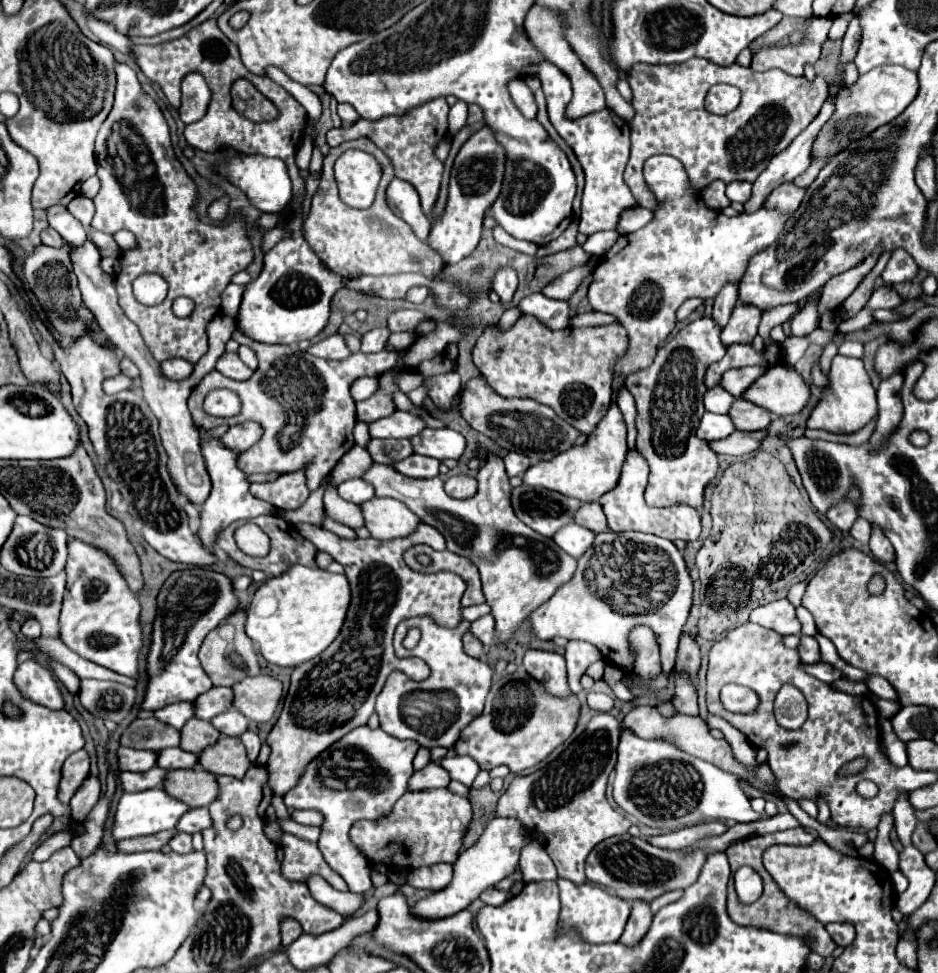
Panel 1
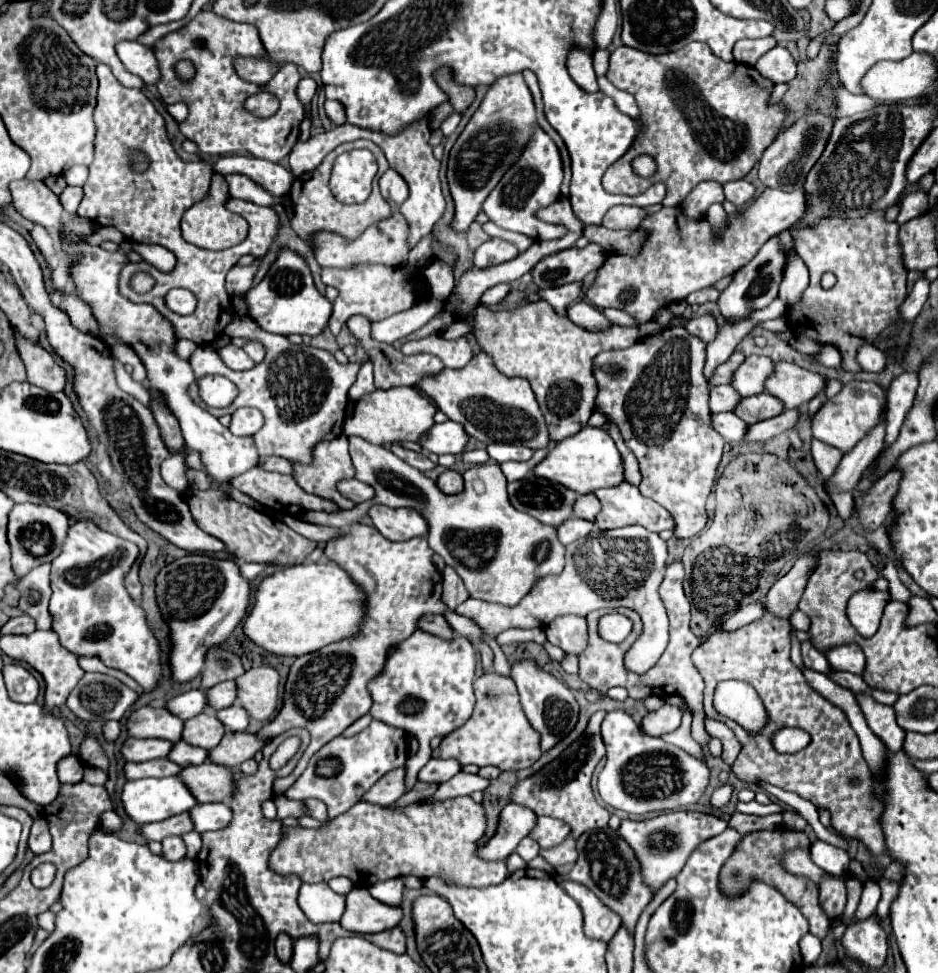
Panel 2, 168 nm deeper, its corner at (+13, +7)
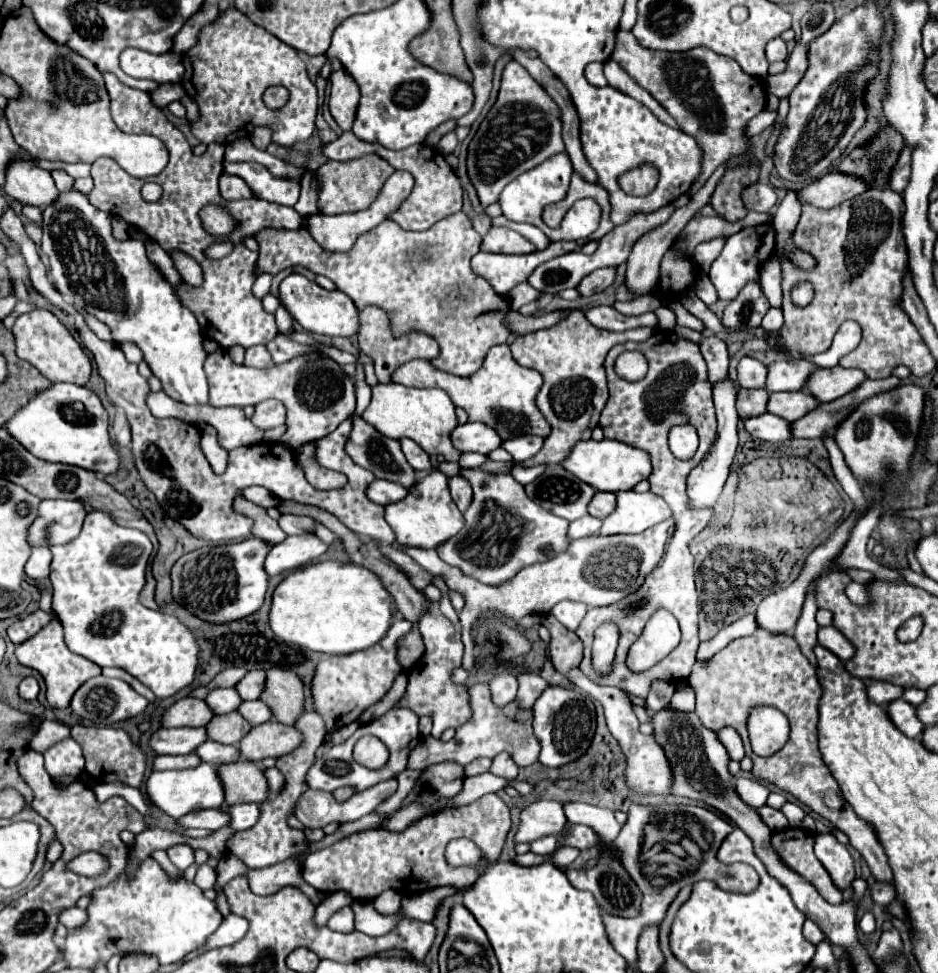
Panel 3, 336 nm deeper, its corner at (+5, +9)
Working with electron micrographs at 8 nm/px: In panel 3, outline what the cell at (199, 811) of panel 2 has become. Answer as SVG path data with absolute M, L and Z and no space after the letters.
M241 803L227 807L227 813L231 815L231 827L241 831L249 829L259 821L259 805L257 803Z

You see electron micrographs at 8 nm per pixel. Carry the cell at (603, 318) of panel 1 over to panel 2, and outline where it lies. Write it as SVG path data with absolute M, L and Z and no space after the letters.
M603 309L603 315L605 315L611 323L615 323L615 325L631 325L631 327L635 327L635 321L631 321L631 317L629 317L627 313L623 313L623 311Z

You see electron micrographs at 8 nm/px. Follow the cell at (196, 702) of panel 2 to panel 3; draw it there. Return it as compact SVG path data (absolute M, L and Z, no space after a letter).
M213 689L209 695L207 695L207 699L205 699L207 703L209 703L209 707L219 715L219 713L231 713L231 711L235 711L241 703L243 703L243 699L239 699L239 693L237 693L237 689Z

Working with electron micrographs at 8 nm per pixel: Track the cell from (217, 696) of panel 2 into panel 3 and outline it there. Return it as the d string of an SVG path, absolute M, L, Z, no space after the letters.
M253 669L243 677L243 681L235 685L235 689L243 699L259 699L263 693L263 681L265 681L265 669Z

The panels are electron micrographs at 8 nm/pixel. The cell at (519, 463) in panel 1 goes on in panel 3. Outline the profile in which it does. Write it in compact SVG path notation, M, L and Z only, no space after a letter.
M527 435L527 437L515 437L503 443L503 447L513 455L515 461L525 461L535 457L543 447L543 437Z

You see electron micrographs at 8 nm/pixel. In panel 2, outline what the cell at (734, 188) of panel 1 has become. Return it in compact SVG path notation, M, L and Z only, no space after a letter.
M739 179L739 181L731 181L731 183L725 183L723 189L725 189L725 199L731 201L731 203L735 203L737 207L749 203L749 201L753 199L753 193L755 193L753 185L747 183L747 181L743 181L743 179Z

